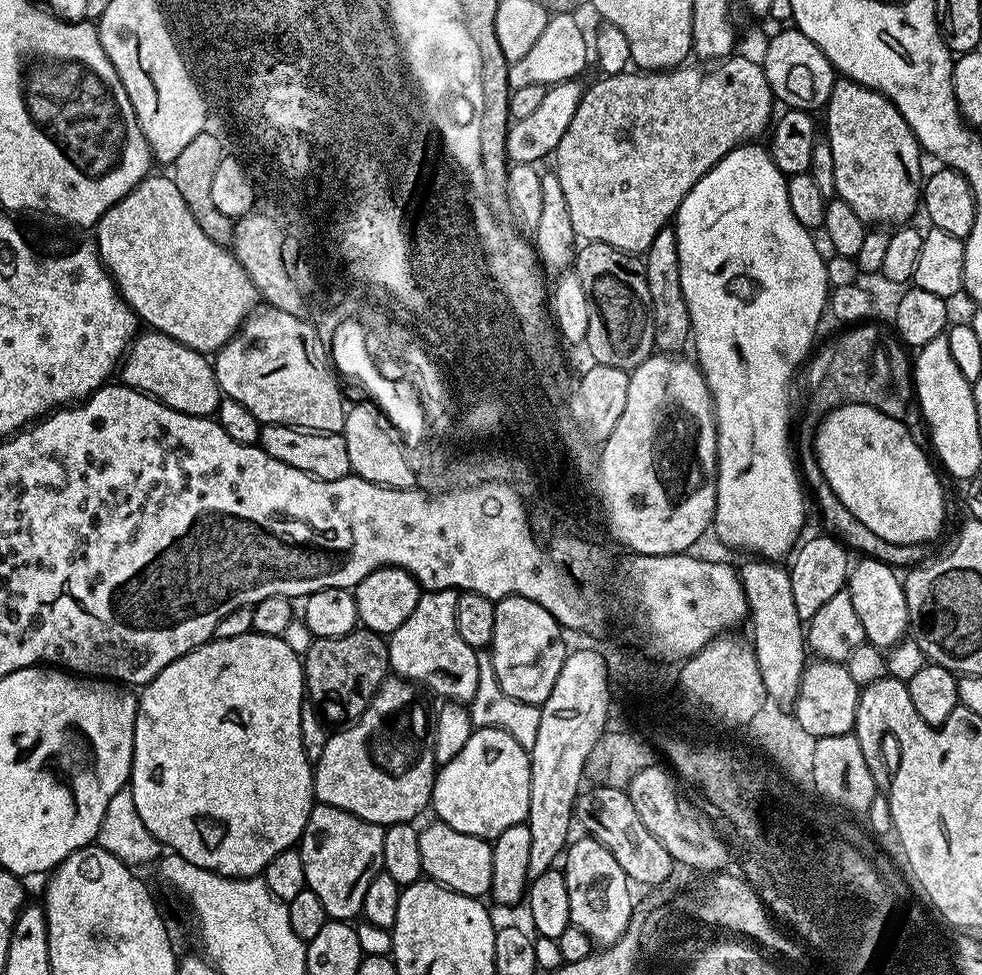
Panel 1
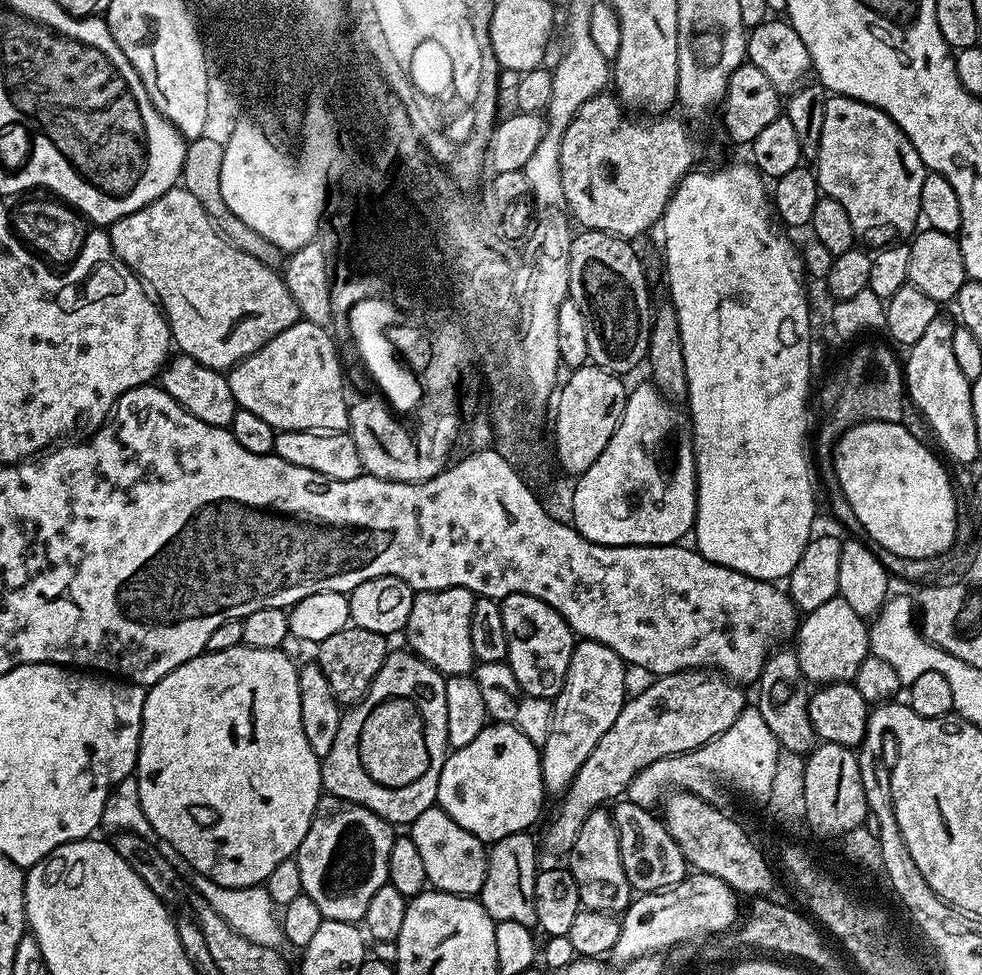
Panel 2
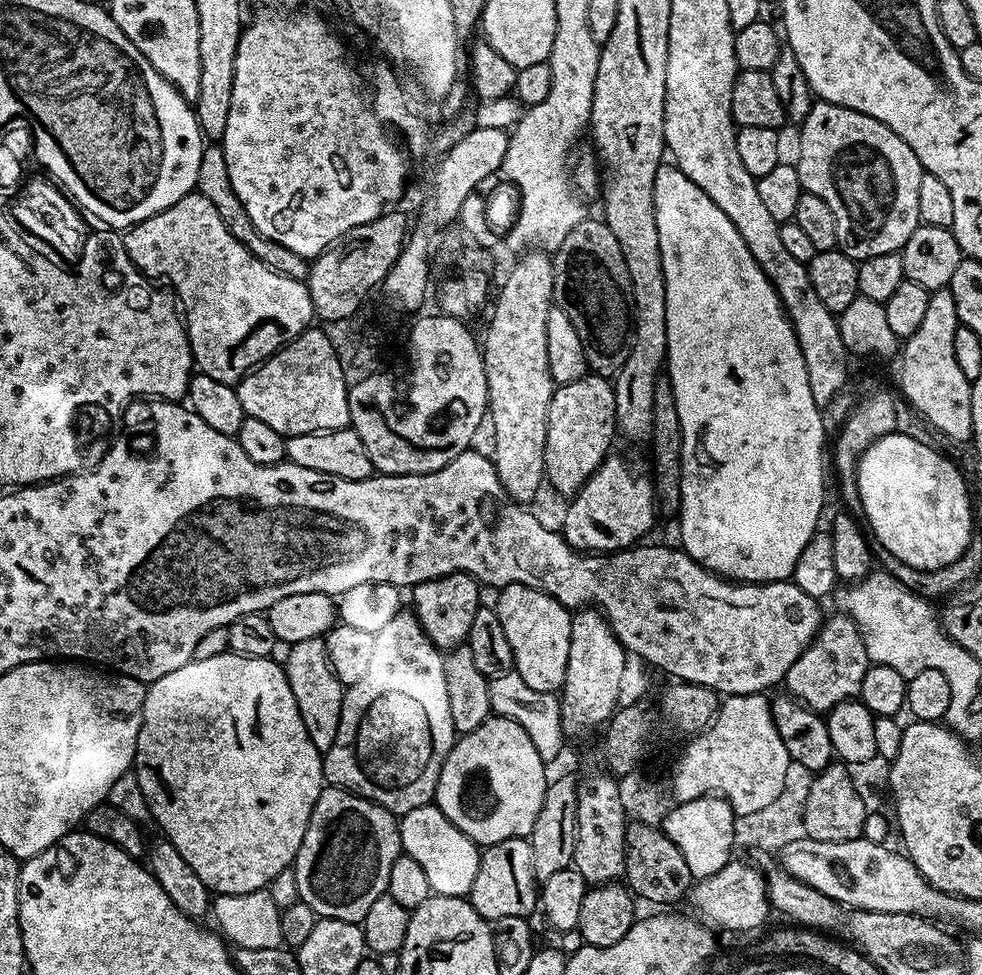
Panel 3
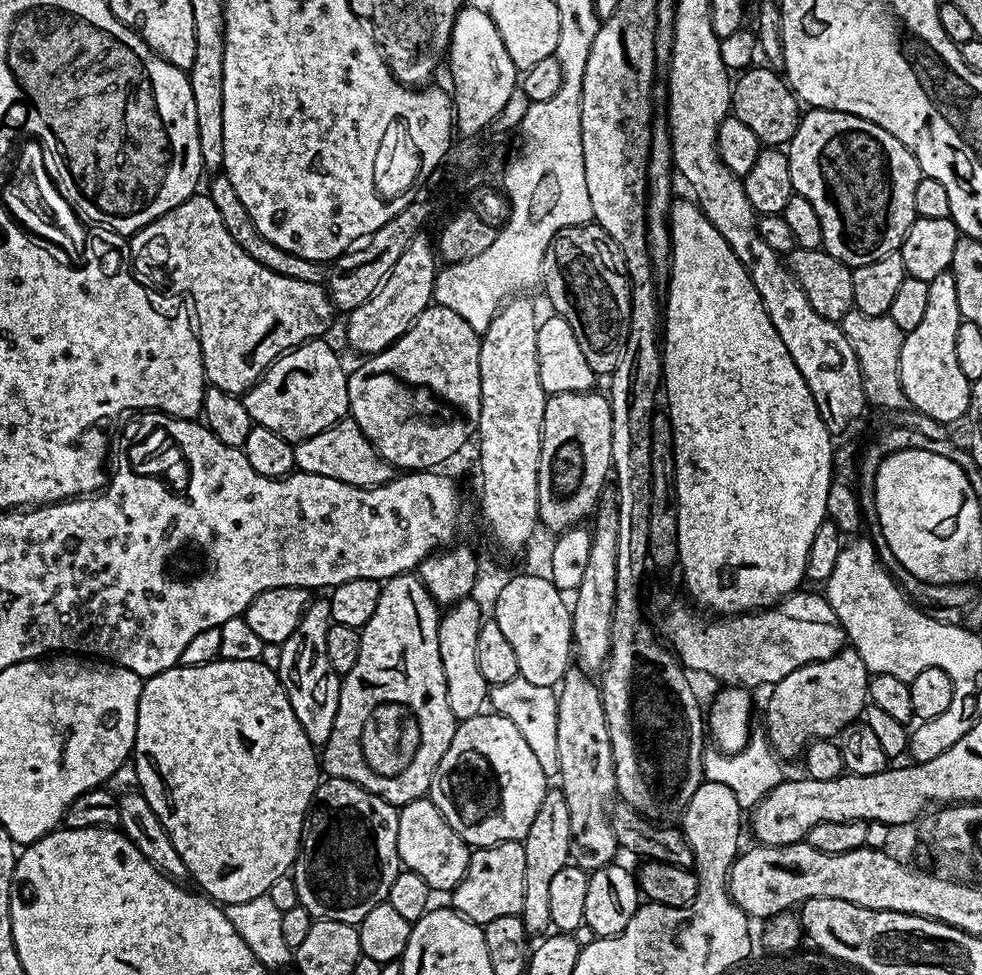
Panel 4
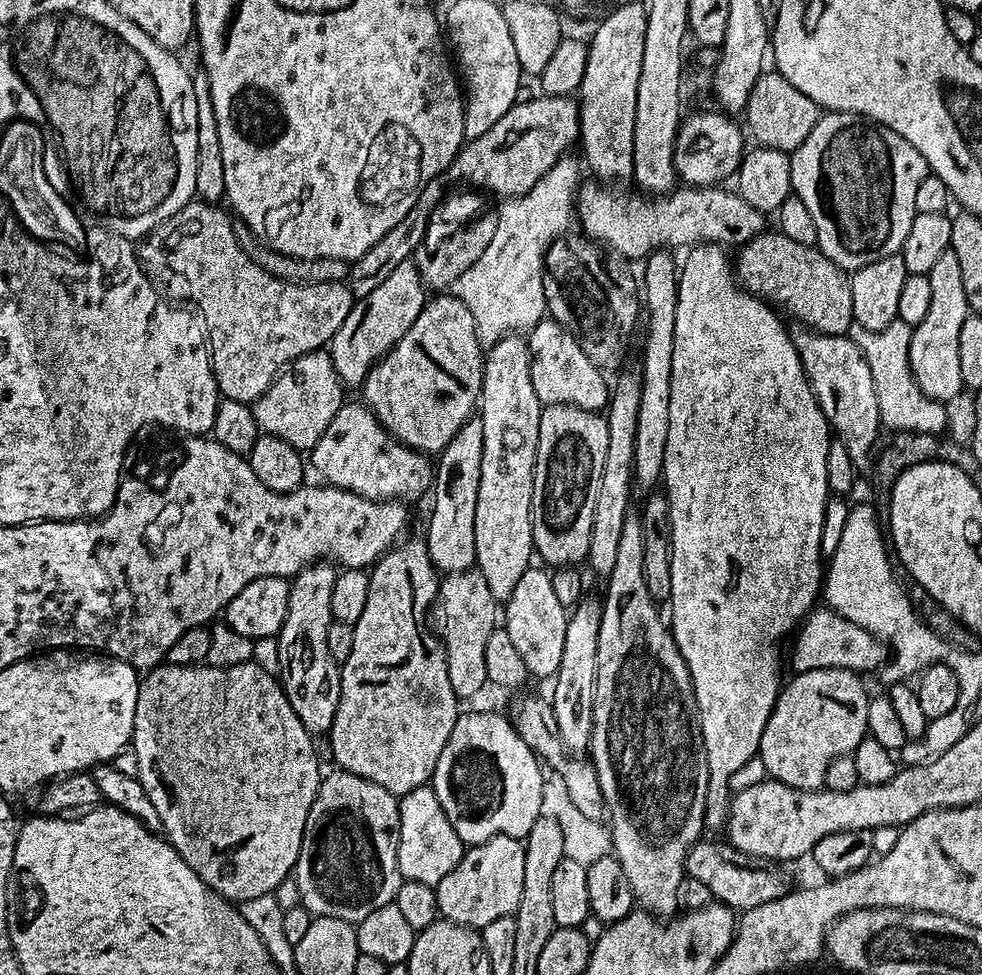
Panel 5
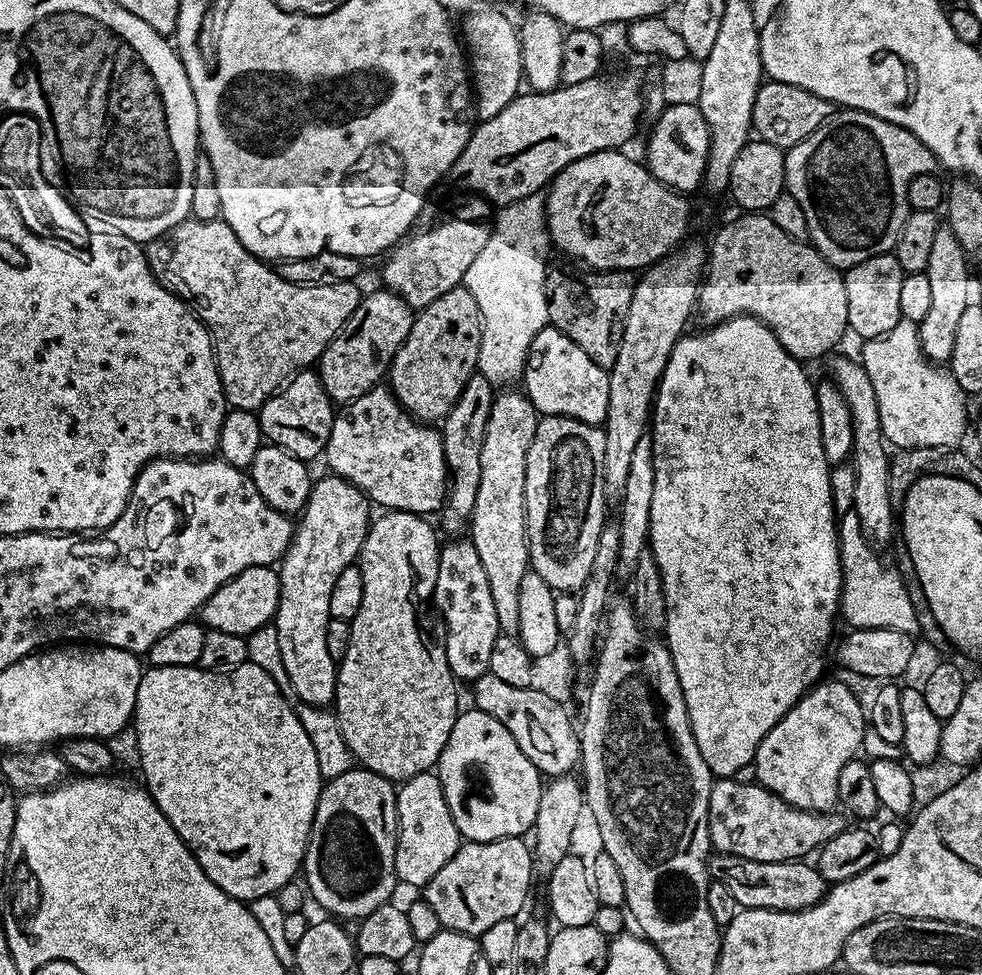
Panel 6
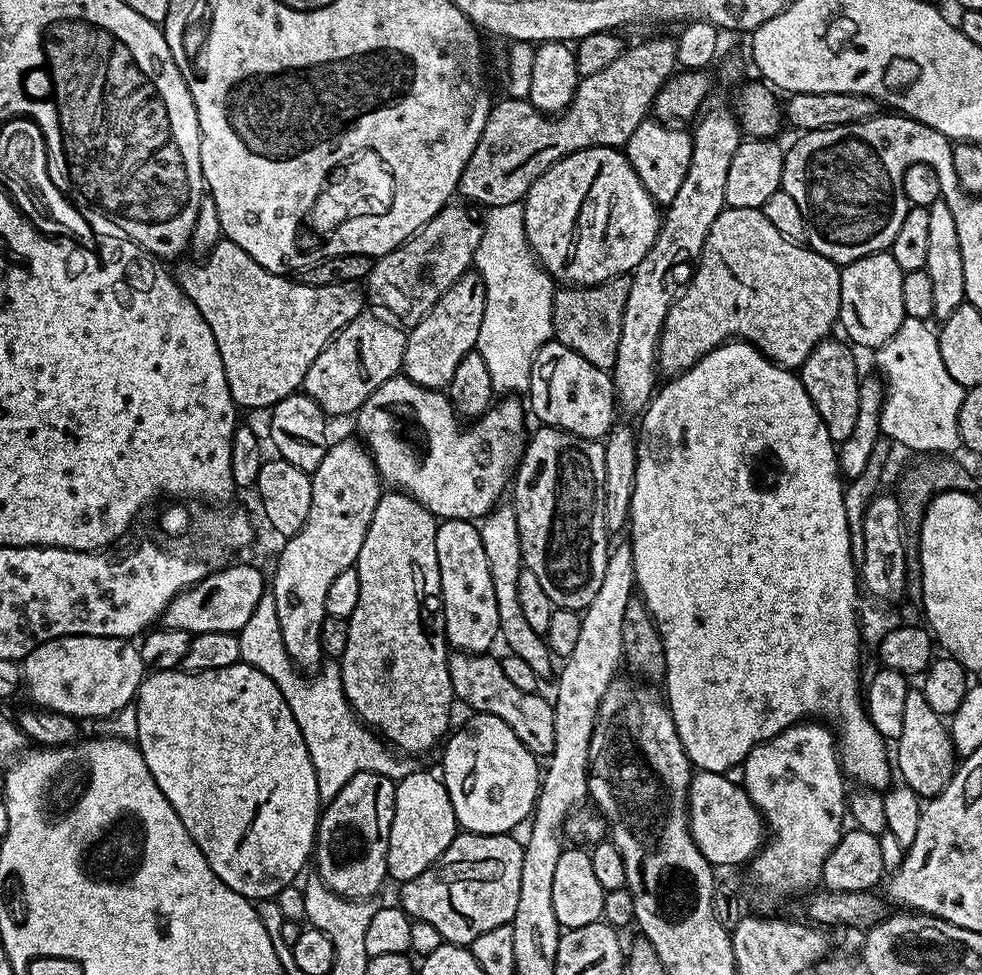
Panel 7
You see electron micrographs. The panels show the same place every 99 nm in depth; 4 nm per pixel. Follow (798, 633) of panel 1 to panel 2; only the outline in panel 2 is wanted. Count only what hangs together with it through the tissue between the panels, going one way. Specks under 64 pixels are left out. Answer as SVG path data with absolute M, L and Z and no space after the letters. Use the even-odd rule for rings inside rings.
M773 651L762 666L760 679L755 685L757 696L754 700L754 707L759 710L763 721L770 728L783 751L807 754L818 743L816 731L810 722L810 710L808 709L810 688L798 666L795 651L780 651Z

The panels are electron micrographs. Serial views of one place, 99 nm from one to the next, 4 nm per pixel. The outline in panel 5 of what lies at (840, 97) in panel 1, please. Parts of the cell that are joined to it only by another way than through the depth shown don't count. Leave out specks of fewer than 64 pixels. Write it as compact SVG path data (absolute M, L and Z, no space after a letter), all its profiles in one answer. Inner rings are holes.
M825 111L821 115L820 121L814 126L814 130L810 130L810 138L806 138L806 142L802 142L802 146L798 146L796 151L791 153L791 158L793 193L798 198L802 198L802 202L806 202L806 210L810 210L811 216L814 217L815 247L819 248L823 256L830 258L830 262L834 262L839 268L845 270L855 270L866 266L870 262L878 262L878 258L895 256L903 249L906 234L910 234L910 226L917 213L914 206L914 197L916 197L922 178L926 178L930 174L928 163L924 161L922 154L918 154L918 150L914 150L914 146L910 146L910 142L906 142L906 138L894 134L894 130L890 130L886 126L875 124L873 120L868 120L866 117L853 112Z

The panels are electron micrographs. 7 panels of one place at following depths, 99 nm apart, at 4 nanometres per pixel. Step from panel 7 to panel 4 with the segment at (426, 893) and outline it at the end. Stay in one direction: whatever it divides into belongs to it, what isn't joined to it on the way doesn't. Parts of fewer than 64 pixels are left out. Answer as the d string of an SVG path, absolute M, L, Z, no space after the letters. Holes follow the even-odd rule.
M507 840L489 848L477 848L468 857L466 874L450 893L451 907L481 926L494 918L518 916L524 911L522 890L526 890L526 850L519 840Z

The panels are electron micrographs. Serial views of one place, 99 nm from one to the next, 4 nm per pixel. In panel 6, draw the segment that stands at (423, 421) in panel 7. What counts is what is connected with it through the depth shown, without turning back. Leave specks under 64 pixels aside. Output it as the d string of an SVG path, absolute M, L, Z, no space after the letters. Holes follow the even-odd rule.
M377 386L362 394L362 398L343 405L333 415L330 438L324 447L322 460L328 463L327 471L331 475L350 481L364 492L373 505L381 504L381 509L417 514L439 513L448 495L448 467L444 461L440 432L432 428L435 427L412 417L387 387Z

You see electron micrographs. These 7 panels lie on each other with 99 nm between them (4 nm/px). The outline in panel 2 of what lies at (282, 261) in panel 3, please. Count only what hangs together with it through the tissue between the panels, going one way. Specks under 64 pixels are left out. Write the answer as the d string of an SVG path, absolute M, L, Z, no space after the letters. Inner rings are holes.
M199 136L198 139L191 141L188 144L186 158L184 159L183 188L190 190L190 194L194 194L194 198L198 198L198 202L202 202L206 214L212 220L212 223L220 229L220 234L225 240L230 241L238 250L258 258L263 264L269 266L279 265L282 260L281 249L276 248L266 238L262 238L262 234L258 234L258 230L250 230L250 226L246 226L246 222L242 222L242 218L238 218L238 214L234 214L226 206L226 202L222 198L223 157L223 144L214 142L213 139L205 136Z

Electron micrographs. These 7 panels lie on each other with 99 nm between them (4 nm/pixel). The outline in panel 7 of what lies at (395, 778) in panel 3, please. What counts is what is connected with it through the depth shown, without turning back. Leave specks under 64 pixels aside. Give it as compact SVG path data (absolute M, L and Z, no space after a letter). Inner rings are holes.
M388 490L381 495L378 506L374 506L374 518L370 518L370 526L366 530L366 538L362 542L362 550L358 550L358 558L355 562L358 574L358 606L354 606L354 614L348 617L348 637L346 638L346 650L339 657L340 681L344 687L344 693L352 711L372 729L379 734L393 749L404 754L412 752L428 752L436 743L439 745L445 739L448 728L448 715L452 712L454 697L450 686L450 670L448 669L448 657L450 645L444 631L444 614L440 599L440 571L438 570L438 550L436 549L436 525L437 517L433 516L422 502L399 490Z

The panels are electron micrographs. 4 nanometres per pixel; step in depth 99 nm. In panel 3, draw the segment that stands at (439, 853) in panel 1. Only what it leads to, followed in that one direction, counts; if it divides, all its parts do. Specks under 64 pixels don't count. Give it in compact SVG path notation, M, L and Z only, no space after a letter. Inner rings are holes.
M435 803L418 806L418 810L410 810L403 813L398 820L400 826L400 846L403 855L414 858L414 862L422 865L426 878L430 881L433 893L437 896L463 896L467 897L474 886L474 878L478 878L478 866L480 865L481 849L465 834L442 814Z

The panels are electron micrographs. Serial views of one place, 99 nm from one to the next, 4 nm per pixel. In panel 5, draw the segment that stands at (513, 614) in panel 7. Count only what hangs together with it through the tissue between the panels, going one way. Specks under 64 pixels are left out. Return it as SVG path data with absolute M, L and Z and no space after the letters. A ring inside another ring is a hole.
M520 334L503 336L484 356L484 381L478 401L478 419L482 422L482 482L478 482L478 510L474 510L474 550L475 567L482 578L486 578L486 586L490 586L490 594L494 594L497 602L507 602L510 594L514 594L514 586L518 586L522 574L526 574L534 560L532 483L542 405L538 394L534 394L531 365L527 339Z

